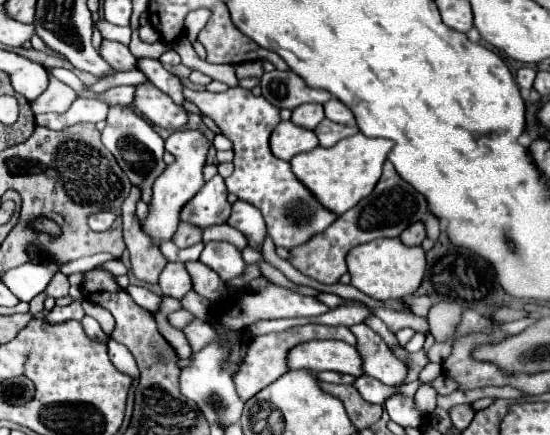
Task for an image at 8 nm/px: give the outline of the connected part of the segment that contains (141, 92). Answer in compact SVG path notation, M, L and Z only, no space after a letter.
M145 83L137 87L137 95L133 107L149 119L153 125L183 129L187 123L187 111L177 107L169 95L159 91L153 83Z

